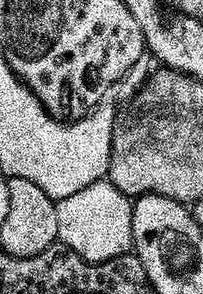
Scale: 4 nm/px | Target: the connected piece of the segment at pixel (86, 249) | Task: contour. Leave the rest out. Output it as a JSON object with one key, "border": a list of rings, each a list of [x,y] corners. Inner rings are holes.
{"border":[[[104,179],[101,181],[98,181],[97,184],[91,184],[88,188],[85,189],[85,191],[77,192],[77,193],[71,193],[65,200],[63,205],[66,209],[69,209],[68,214],[68,220],[70,221],[71,225],[74,225],[73,231],[67,233],[63,237],[64,243],[73,248],[74,251],[72,251],[78,258],[86,260],[86,262],[90,264],[98,264],[98,263],[106,263],[108,261],[115,261],[119,257],[128,256],[132,250],[131,247],[134,245],[136,246],[137,240],[136,240],[136,214],[137,209],[134,203],[134,200],[132,201],[113,183],[110,182],[109,179]]]}

